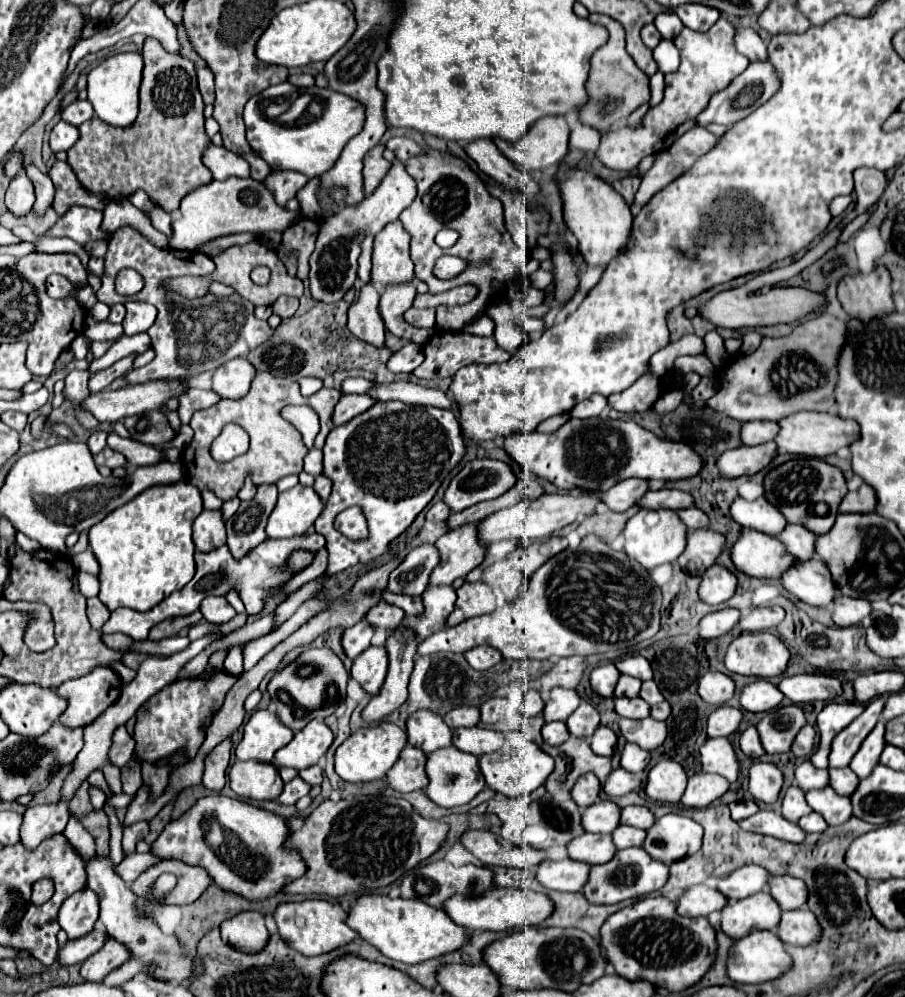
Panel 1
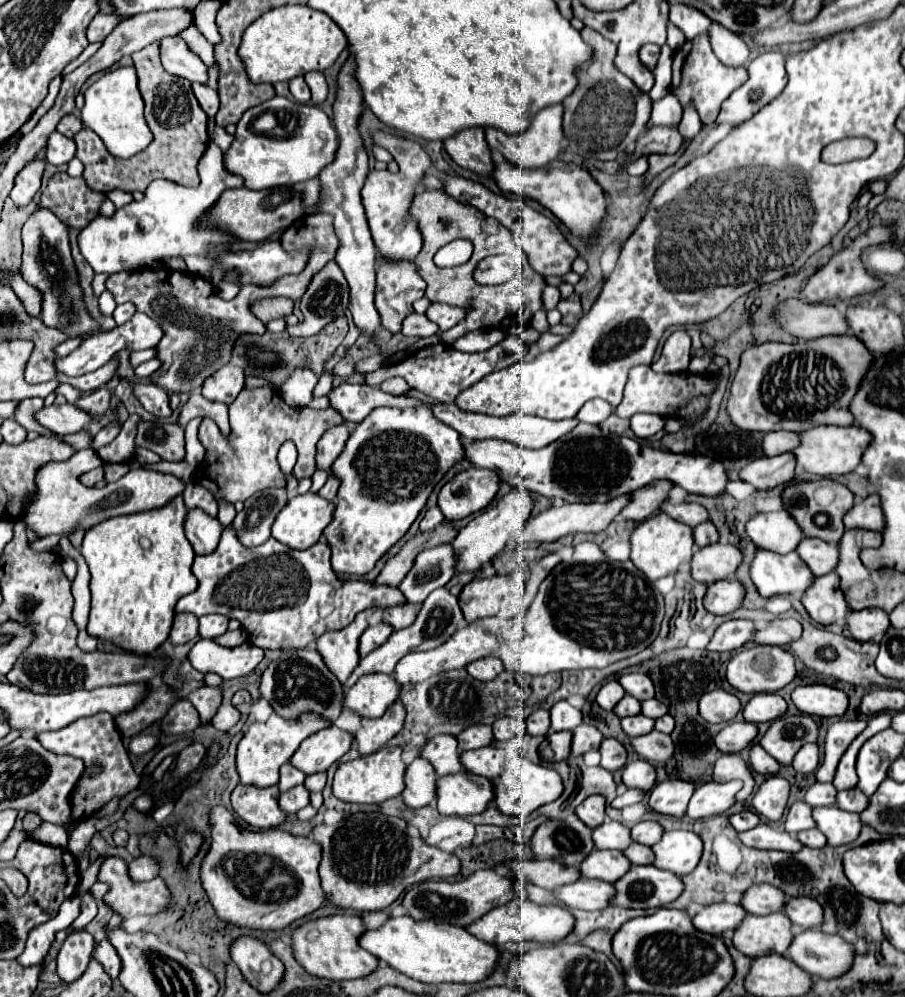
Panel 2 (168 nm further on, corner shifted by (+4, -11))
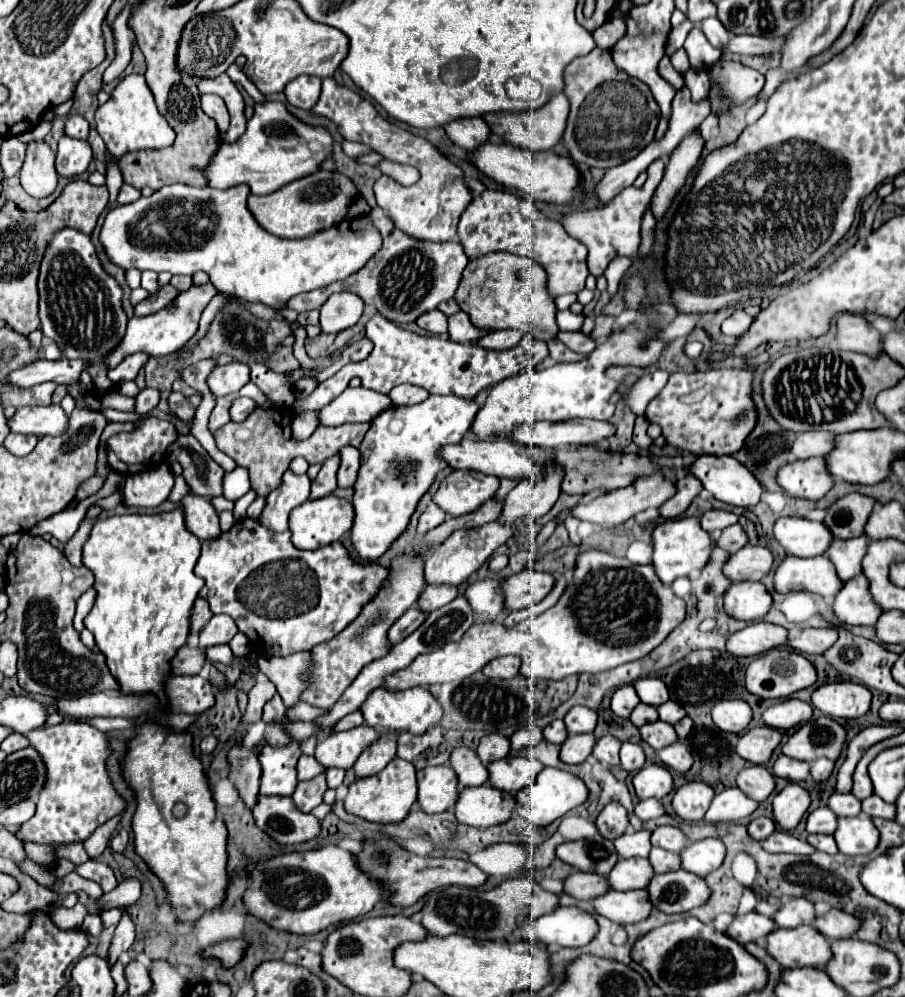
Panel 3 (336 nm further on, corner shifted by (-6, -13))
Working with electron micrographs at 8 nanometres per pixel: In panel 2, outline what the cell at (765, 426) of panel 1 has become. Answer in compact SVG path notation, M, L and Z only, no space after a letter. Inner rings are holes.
M772 431L762 437L762 451L768 457L784 451L792 451L796 445L798 445L798 433L790 433L790 431Z

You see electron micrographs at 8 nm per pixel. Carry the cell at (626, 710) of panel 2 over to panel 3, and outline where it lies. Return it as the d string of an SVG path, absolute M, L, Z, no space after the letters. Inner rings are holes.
M640 703L640 705L632 711L632 715L630 715L630 721L632 721L636 727L642 727L642 725L652 723L652 721L656 721L656 719L658 719L658 711L656 711L654 707L646 705L646 703Z

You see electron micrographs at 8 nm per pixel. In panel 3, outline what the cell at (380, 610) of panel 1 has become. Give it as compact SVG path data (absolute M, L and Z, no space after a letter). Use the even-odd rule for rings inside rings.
M426 585L420 599L416 601L416 605L422 611L430 613L430 611L436 611L436 609L444 607L446 603L454 601L456 597L458 597L458 587L430 587L430 585Z

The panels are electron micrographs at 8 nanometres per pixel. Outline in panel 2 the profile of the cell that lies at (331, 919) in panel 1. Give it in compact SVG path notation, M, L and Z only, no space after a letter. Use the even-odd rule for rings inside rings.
M330 915L330 917L318 917L314 921L308 921L300 925L292 933L292 953L296 961L312 975L330 979L330 981L342 981L342 979L356 979L372 973L378 967L378 959L370 955L368 951L360 949L358 937L364 933L362 919L356 915Z

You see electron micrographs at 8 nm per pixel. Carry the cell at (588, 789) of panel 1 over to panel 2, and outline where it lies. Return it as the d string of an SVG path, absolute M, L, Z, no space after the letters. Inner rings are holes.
M592 795L586 797L578 807L576 807L576 815L590 827L598 827L604 821L604 807L606 807L606 799L602 795Z

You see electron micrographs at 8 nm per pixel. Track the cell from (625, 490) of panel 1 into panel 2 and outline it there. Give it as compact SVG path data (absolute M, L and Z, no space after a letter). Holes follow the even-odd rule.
M654 481L644 489L636 489L636 493L630 493L630 503L622 509L622 517L632 521L648 519L652 513L658 511L660 503L666 501L670 487L670 481Z

